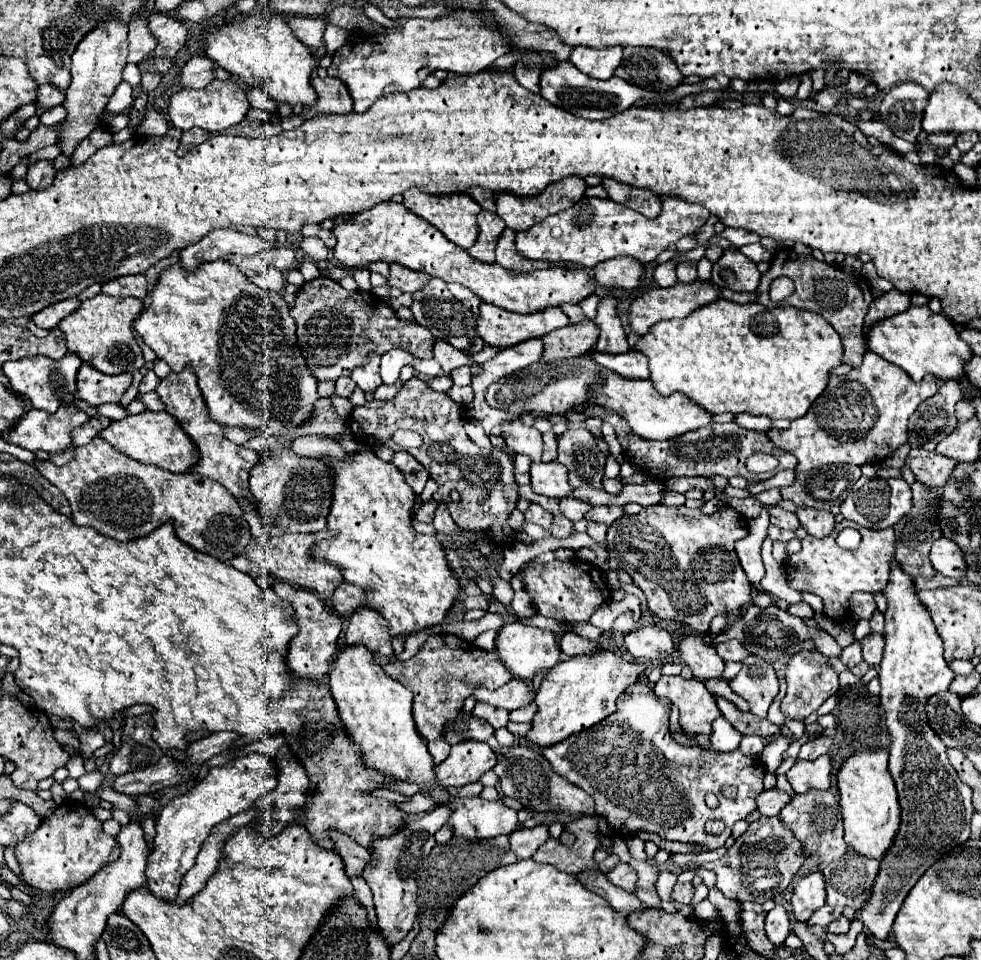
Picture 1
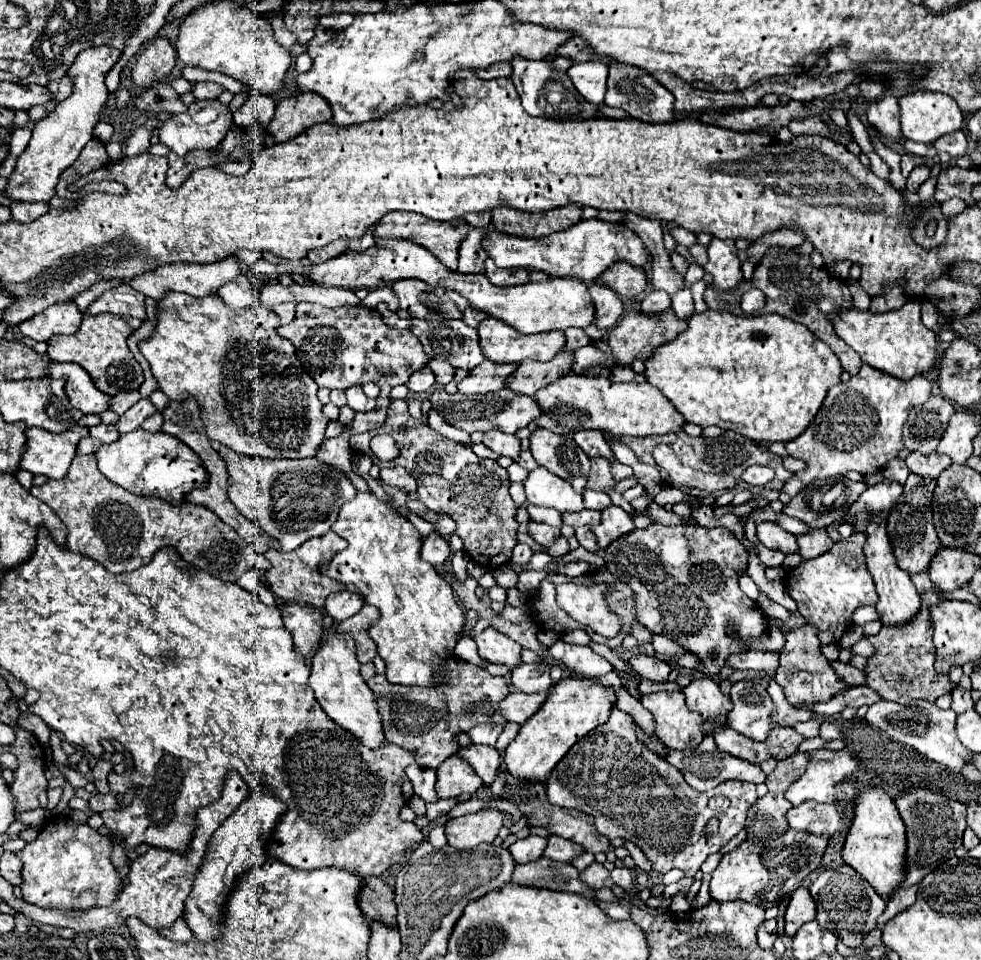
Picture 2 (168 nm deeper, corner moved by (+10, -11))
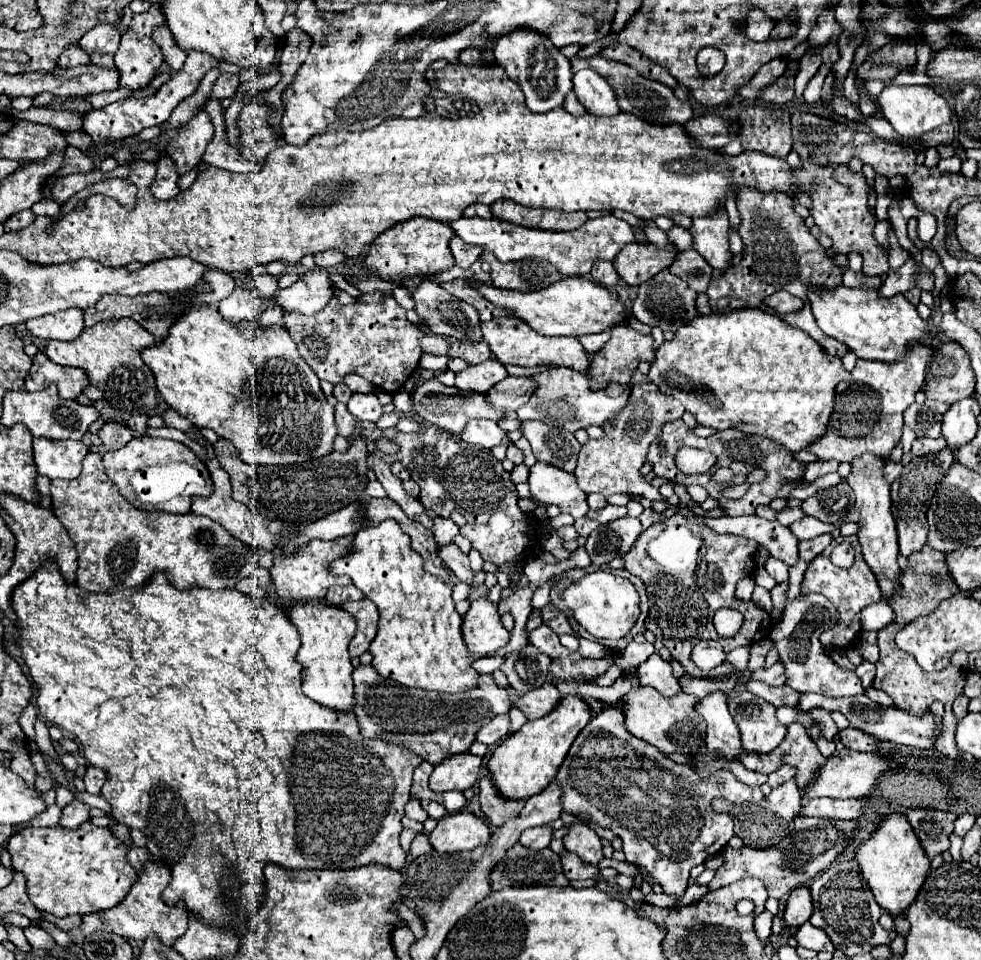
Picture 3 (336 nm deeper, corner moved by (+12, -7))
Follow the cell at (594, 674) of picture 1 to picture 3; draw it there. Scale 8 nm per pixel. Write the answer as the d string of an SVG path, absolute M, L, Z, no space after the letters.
M565 695L561 703L557 703L557 709L553 709L549 715L527 721L519 731L507 735L487 763L499 793L511 799L527 799L535 793L541 793L553 781L571 743L591 719L593 711L585 707L585 701L579 695Z

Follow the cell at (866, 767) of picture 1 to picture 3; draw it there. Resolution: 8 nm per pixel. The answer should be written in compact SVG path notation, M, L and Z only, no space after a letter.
M889 813L883 817L871 837L855 849L855 859L877 903L891 915L903 913L913 903L929 871L929 859L903 813Z

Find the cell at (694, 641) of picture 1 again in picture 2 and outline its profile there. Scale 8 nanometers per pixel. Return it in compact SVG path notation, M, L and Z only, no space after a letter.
M693 679L683 693L689 711L697 711L703 717L705 735L713 735L717 727L727 727L727 713L733 703L713 679Z

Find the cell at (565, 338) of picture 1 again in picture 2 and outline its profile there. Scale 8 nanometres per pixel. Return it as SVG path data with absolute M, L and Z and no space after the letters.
M561 351L557 357L553 357L547 363L539 361L529 361L521 363L511 377L507 377L507 387L515 391L517 395L535 395L539 389L547 387L559 375L565 375L571 369L573 363L573 353L571 351Z

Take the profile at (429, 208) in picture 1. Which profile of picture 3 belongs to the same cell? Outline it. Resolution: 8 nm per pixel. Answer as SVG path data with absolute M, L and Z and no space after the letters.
M423 217L407 219L405 223L395 223L393 227L389 227L389 231L383 231L369 245L369 255L365 257L363 265L381 279L401 281L403 285L413 287L413 283L421 281L421 277L417 277L419 273L427 277L433 273L447 271L455 265L453 255L449 251L451 237L453 237L453 229L447 223L423 219Z

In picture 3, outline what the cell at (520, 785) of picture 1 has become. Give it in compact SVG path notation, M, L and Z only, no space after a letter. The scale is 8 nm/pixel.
M587 823L567 825L567 835L563 837L563 845L567 851L573 851L583 861L597 865L603 859L603 845L599 835Z

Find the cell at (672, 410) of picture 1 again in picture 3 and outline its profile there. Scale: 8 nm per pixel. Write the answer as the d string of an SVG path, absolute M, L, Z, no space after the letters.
M551 367L539 375L533 375L537 381L537 389L531 395L529 403L517 409L517 417L521 421L537 419L543 423L553 423L553 427L565 427L565 431L575 433L577 429L587 429L589 425L599 425L603 427L613 419L617 413L625 409L625 403L629 401L631 387L629 385L619 385L619 383L609 383L605 389L591 389L589 387L589 371L575 371L569 367Z

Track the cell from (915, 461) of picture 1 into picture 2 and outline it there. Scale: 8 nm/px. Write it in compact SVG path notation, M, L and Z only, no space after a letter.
M913 451L905 459L905 463L917 475L923 475L923 477L939 477L939 473L951 465L951 457L939 455L937 451L929 453L929 455L923 455L919 451Z

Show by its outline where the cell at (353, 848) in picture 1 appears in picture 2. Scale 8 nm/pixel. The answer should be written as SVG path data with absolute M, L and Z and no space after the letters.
M367 877L359 895L359 907L369 923L379 921L397 929L397 905L393 899L393 889L381 877Z

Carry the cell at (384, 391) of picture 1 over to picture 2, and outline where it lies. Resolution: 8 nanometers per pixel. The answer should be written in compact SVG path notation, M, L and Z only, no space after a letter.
M301 302L293 321L279 327L279 335L295 345L305 371L319 387L327 389L349 389L373 381L381 387L381 397L389 397L395 385L407 383L411 373L429 363L427 353L411 331L403 333L385 325L375 309L363 305L328 309L318 303Z

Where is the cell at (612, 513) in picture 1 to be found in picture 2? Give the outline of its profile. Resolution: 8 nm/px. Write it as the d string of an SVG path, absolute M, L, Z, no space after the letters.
M617 505L603 511L603 521L597 527L593 527L599 551L607 549L615 539L619 539L621 535L627 535L631 531L635 531L633 519Z

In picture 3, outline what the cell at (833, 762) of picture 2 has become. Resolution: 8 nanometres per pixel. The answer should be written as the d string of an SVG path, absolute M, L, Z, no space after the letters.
M851 749L835 751L831 757L825 759L825 763L817 769L817 779L805 787L805 797L831 797L831 799L851 799L851 797L865 797L875 787L877 777L889 769L887 761L879 757L879 753L859 753Z

